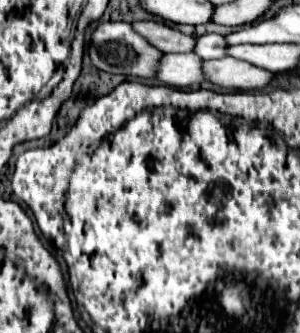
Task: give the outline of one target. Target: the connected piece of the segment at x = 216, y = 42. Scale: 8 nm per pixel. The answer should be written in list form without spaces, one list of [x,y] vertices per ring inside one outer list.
[[[205,34],[205,36],[197,36],[195,38],[195,54],[201,56],[203,60],[209,58],[223,58],[225,56],[225,40],[219,34]]]

